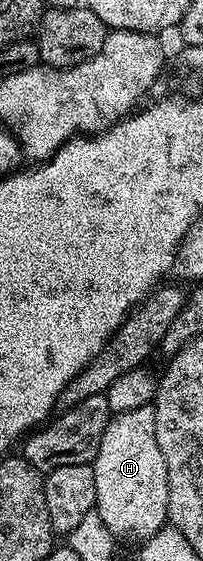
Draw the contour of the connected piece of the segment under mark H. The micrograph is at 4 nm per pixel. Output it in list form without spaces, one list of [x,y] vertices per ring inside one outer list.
[[[154,405],[116,414],[101,436],[101,448],[93,463],[95,508],[106,529],[116,540],[128,538],[142,544],[168,525],[169,484],[165,456],[157,444],[157,416]]]

